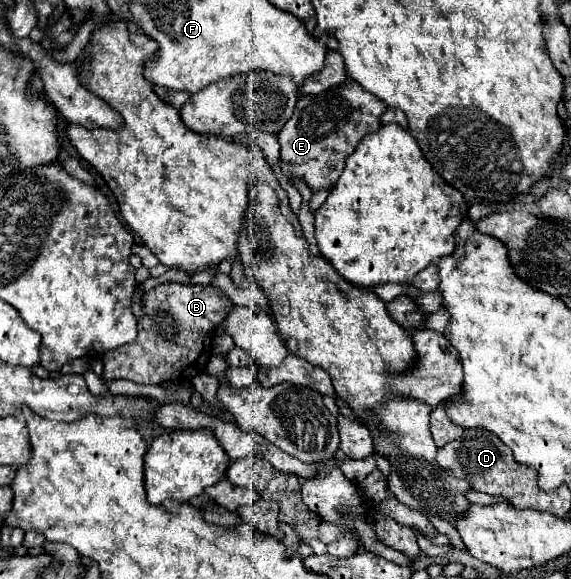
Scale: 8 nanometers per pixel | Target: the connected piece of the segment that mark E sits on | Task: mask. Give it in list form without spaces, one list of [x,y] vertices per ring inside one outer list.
[[[345,81],[343,85],[319,95],[299,97],[293,117],[279,131],[283,173],[287,177],[303,177],[311,191],[333,187],[343,171],[347,155],[355,151],[357,143],[371,131],[371,127],[373,131],[381,127],[379,117],[383,111],[383,101],[371,93],[365,93],[355,81]]]

